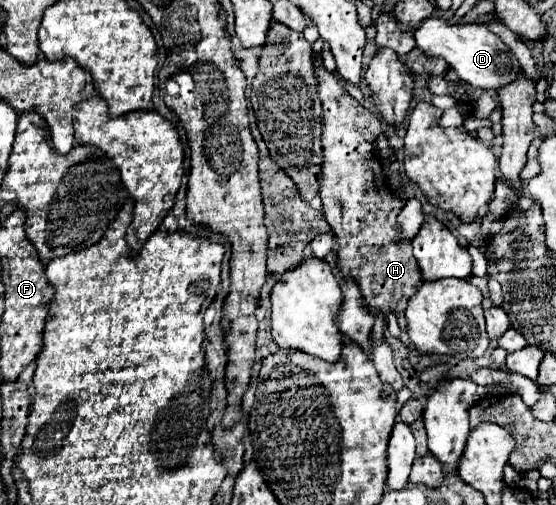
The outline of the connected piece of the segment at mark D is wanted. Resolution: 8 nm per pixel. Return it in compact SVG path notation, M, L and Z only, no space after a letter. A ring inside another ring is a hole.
M425 18L419 28L413 30L417 48L431 58L443 58L449 68L467 84L483 88L483 90L497 90L517 78L521 66L513 52L501 42L499 36L487 30L485 24L451 24L447 18Z

